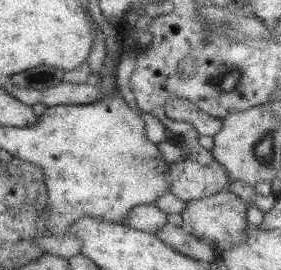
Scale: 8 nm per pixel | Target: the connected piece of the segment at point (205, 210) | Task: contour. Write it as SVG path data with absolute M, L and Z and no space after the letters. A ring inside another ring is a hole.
M226 189L199 200L186 201L185 209L179 214L183 224L181 227L196 237L203 237L221 246L241 244L247 240L243 230L250 228L245 219L247 208L243 199Z

